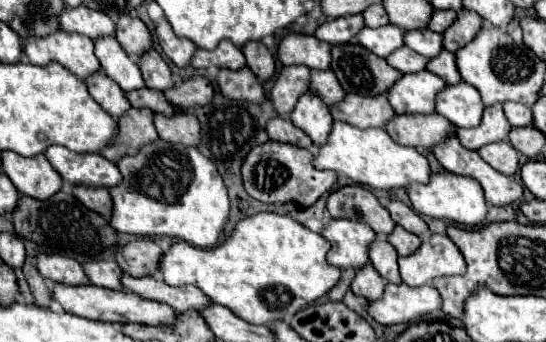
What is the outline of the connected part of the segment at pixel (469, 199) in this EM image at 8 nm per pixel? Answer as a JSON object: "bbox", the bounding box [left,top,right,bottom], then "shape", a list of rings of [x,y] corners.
{"bbox":[406,171,486,227],"shape":[[[440,171],[440,173],[430,175],[430,181],[426,185],[410,183],[406,187],[406,191],[408,191],[408,197],[412,201],[414,211],[420,213],[420,215],[426,215],[426,217],[448,219],[448,221],[462,223],[462,225],[468,225],[468,227],[480,225],[486,217],[484,191],[472,177],[462,177],[462,175],[454,175],[454,173],[448,173],[448,171]]]}

